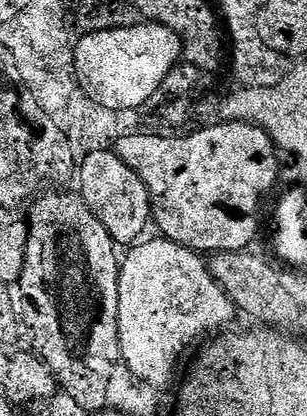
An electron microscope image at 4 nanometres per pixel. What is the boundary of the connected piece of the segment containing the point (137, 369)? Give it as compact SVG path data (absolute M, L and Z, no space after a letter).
M155 236L149 242L141 241L118 266L118 301L122 358L138 378L158 387L171 387L184 354L201 338L227 326L238 314L235 303L216 282L209 270L209 263L197 251L163 236Z

